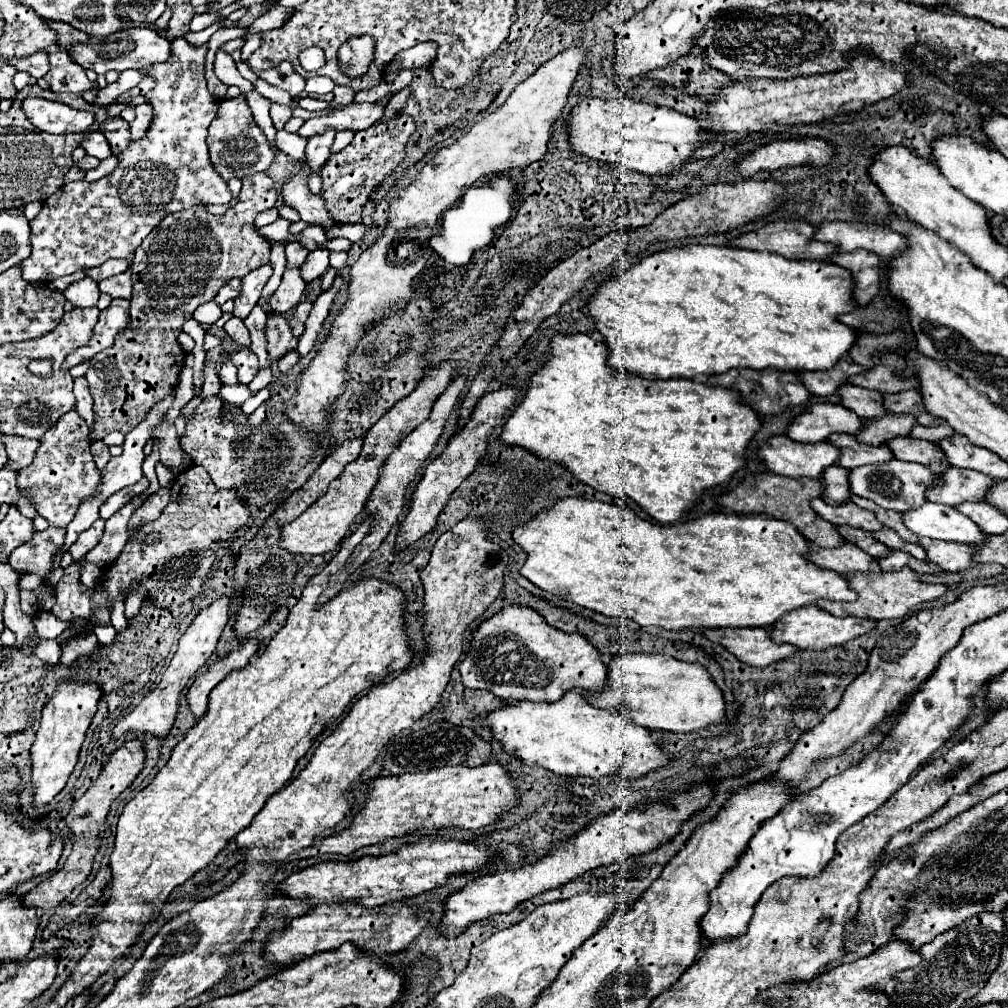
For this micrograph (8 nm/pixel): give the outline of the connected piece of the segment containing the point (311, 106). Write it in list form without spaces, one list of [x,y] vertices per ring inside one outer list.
[[[301,98],[299,100],[299,106],[301,108],[305,108],[305,110],[309,110],[309,112],[313,112],[313,110],[323,110],[323,108],[327,108],[331,102],[325,102],[325,100],[317,100],[317,98]]]

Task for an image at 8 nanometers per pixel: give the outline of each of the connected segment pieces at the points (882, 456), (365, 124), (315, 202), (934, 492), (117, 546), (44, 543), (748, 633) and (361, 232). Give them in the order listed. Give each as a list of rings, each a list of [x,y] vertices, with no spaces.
[[[831,434],[829,442],[839,446],[839,450],[841,450],[837,464],[843,468],[849,468],[849,470],[865,466],[865,464],[883,464],[883,462],[889,462],[891,458],[895,458],[887,446],[863,444],[853,434]]]
[[[379,102],[373,104],[349,104],[329,116],[321,116],[321,118],[311,118],[307,120],[301,128],[299,128],[299,136],[309,138],[311,134],[319,134],[327,128],[335,128],[335,130],[365,130],[373,124],[377,124],[385,114],[385,106]]]
[[[295,174],[283,186],[281,194],[283,194],[283,202],[293,206],[301,214],[303,222],[319,224],[325,232],[329,232],[331,228],[337,226],[333,216],[327,212],[323,198],[319,194],[311,194],[309,192],[309,188],[305,184],[305,174]]]
[[[951,468],[943,478],[943,486],[935,486],[927,492],[929,502],[939,502],[945,506],[959,506],[963,502],[983,502],[995,480],[987,474],[975,470]]]
[[[143,492],[133,496],[123,508],[119,508],[105,522],[105,534],[103,534],[101,542],[91,552],[87,552],[87,556],[85,556],[89,564],[105,568],[121,554],[121,550],[127,544],[127,522],[133,516],[133,512],[139,508],[141,500],[143,500]]]
[[[45,528],[41,532],[35,532],[29,542],[11,552],[9,564],[21,574],[33,572],[45,578],[51,570],[53,554],[65,544],[65,534],[65,528]]]
[[[716,628],[703,634],[749,666],[769,666],[797,652],[793,644],[777,644],[765,628]]]
[[[341,224],[341,226],[337,226],[335,232],[331,230],[331,234],[327,234],[327,238],[343,236],[343,238],[349,238],[351,242],[361,242],[365,234],[367,234],[367,226],[365,224]]]

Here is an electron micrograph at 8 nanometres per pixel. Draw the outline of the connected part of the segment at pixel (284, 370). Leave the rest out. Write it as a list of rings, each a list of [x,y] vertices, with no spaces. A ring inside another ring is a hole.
[[[293,350],[293,352],[285,354],[285,356],[279,360],[279,372],[281,372],[281,374],[289,374],[295,364],[297,364],[297,352]]]

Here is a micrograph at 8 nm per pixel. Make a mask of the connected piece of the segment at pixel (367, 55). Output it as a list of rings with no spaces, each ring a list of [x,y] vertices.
[[[357,36],[345,42],[339,48],[339,62],[341,70],[345,70],[349,76],[359,76],[367,72],[367,66],[371,62],[373,54],[373,42],[367,36]]]

